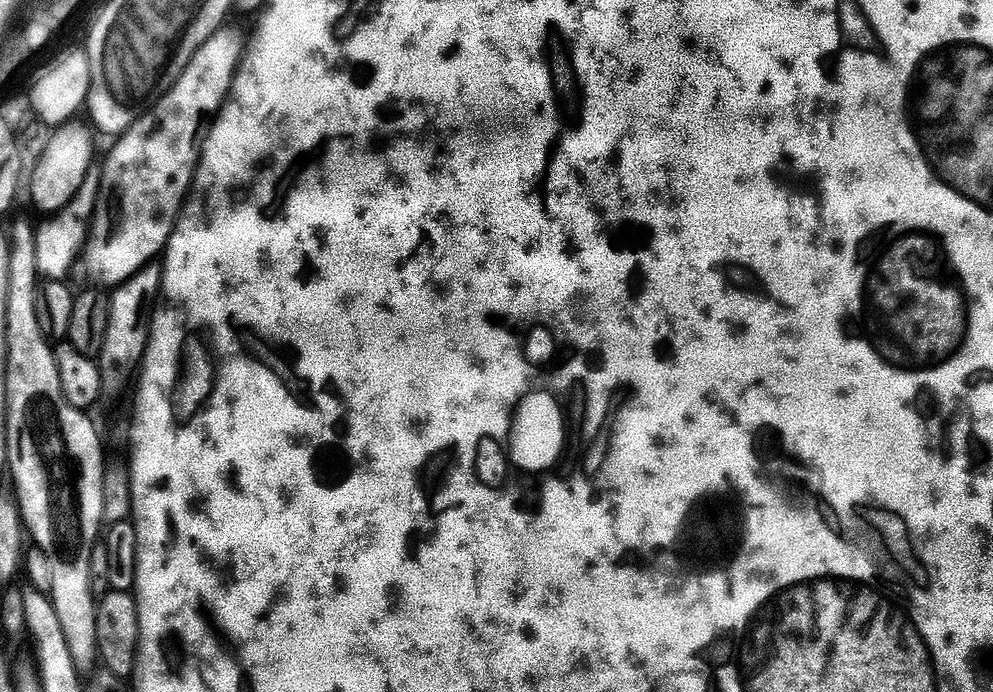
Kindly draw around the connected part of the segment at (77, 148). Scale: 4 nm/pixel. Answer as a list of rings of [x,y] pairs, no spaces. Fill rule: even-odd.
[[[69,122],[57,127],[48,140],[44,152],[35,161],[36,173],[32,176],[32,204],[43,214],[55,214],[64,209],[82,190],[82,182],[93,171],[92,159],[96,156],[96,140],[93,129],[87,123]]]

